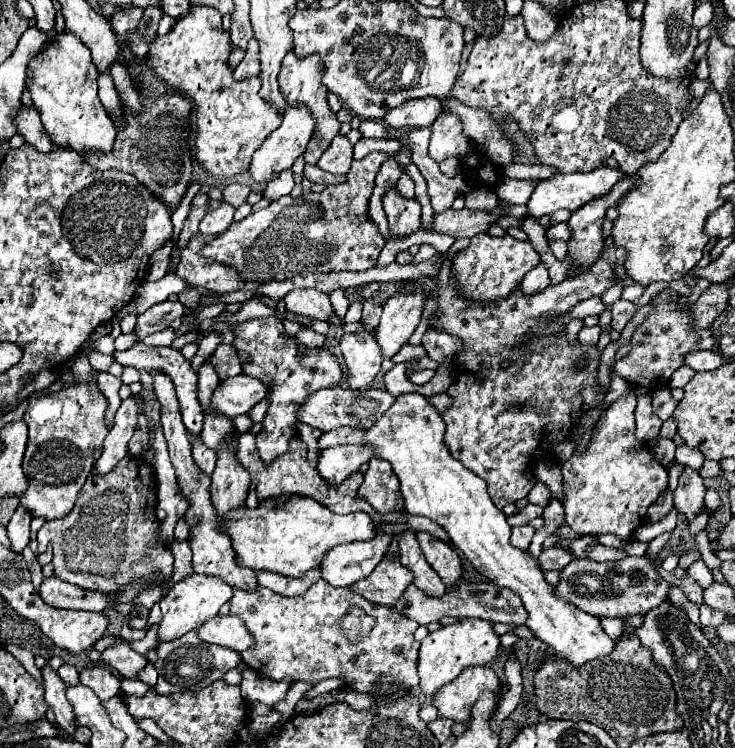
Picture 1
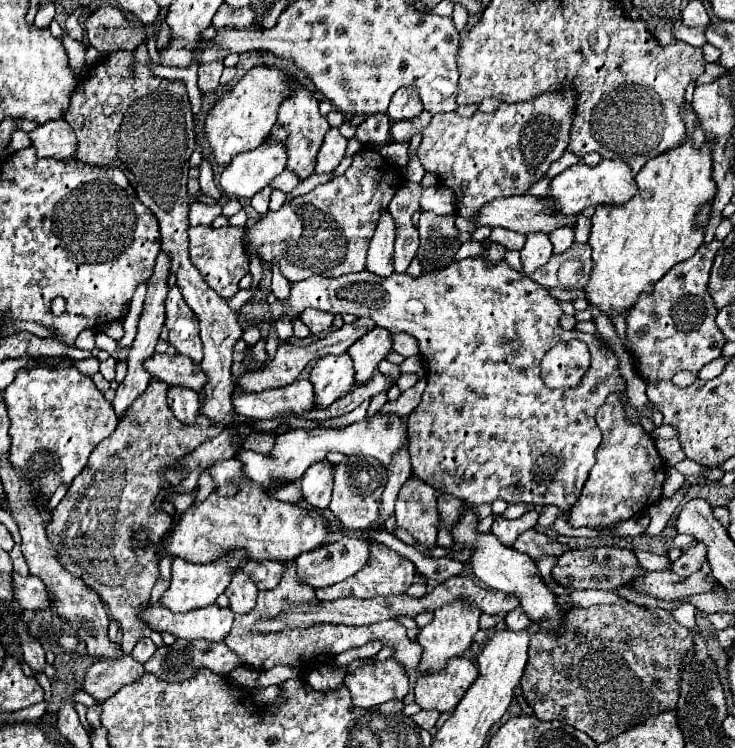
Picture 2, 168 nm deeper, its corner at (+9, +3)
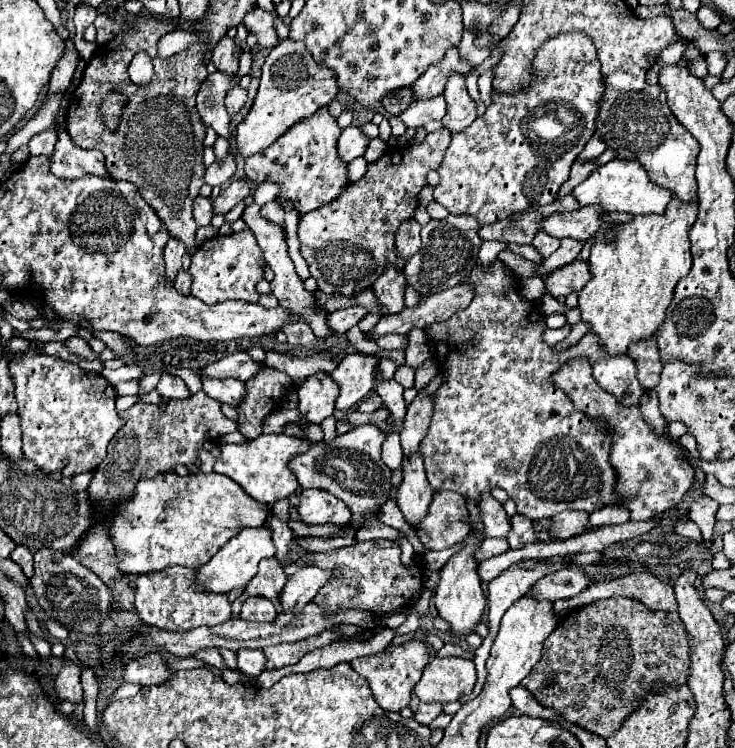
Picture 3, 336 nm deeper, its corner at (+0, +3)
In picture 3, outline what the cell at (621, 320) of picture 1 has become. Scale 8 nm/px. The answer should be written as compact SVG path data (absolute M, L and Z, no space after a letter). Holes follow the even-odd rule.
M641 340L633 344L633 348L629 348L629 356L635 360L637 380L643 384L643 388L655 388L659 384L659 374L663 368L655 340Z

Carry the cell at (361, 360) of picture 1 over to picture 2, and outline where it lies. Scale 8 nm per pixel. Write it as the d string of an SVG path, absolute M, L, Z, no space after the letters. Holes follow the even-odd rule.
M348 352L344 354L328 354L316 362L310 374L310 382L314 384L316 406L328 408L342 394L348 394L354 388L354 366Z

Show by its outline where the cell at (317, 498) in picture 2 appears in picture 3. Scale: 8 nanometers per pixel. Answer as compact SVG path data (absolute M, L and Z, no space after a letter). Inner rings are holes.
M303 490L299 496L299 520L305 524L349 524L351 512L337 500L335 496L329 496L329 492L317 492L317 490Z

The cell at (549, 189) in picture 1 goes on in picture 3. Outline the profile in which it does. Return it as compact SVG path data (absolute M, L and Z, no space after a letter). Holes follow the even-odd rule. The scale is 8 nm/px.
M615 158L599 166L585 182L573 190L581 206L601 206L605 212L629 212L629 214L661 214L673 198L673 192L653 184L645 168L637 160Z

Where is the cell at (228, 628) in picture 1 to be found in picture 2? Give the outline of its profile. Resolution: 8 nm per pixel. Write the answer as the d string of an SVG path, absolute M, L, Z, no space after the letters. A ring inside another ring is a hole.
M154 604L140 616L158 632L170 632L176 638L186 640L202 638L210 642L222 642L230 632L234 620L234 612L230 608L218 608L216 604L186 614L172 614L160 604Z

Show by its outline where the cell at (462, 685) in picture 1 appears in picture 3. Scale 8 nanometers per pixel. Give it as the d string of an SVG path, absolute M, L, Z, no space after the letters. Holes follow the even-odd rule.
M433 658L413 692L421 702L453 702L471 694L475 686L475 664L465 658Z

